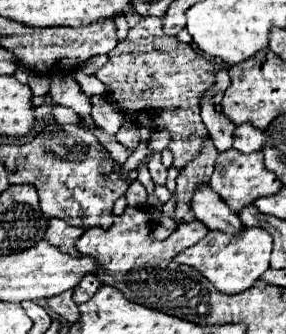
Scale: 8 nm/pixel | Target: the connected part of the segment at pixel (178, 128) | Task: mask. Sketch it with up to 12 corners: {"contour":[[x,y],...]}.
{"contour":[[144,17],[96,77],[176,169],[208,135],[214,65]]}

